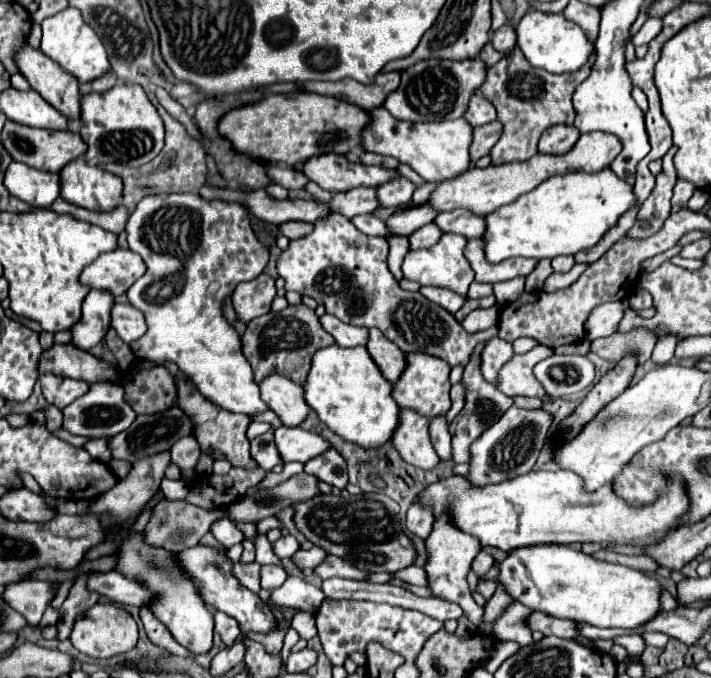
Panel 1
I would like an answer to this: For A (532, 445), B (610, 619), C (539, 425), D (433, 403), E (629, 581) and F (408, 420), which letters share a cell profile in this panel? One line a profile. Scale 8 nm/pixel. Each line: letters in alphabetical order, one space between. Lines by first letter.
A C
B E
D
F

